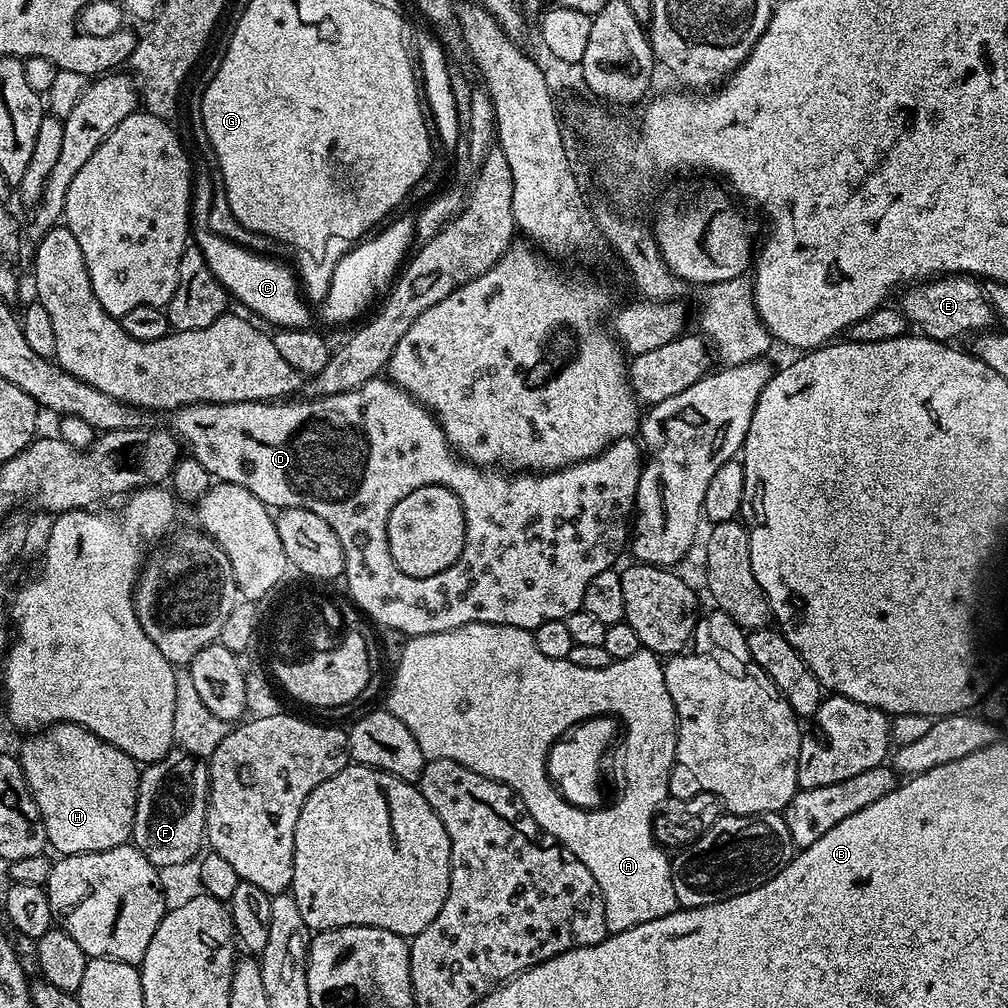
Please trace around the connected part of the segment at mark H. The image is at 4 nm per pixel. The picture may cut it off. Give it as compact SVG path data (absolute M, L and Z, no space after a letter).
M67 722L47 725L43 730L33 731L25 740L28 741L18 751L18 759L40 811L51 851L60 856L77 856L110 850L131 841L141 774L137 761L88 728Z

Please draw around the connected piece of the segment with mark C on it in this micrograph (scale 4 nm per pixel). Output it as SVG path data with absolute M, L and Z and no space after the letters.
M208 174L197 175L192 185L192 206L190 209L190 224L194 232L194 244L202 250L202 254L206 258L206 262L210 266L210 270L214 272L214 278L218 278L218 282L222 282L222 286L228 292L229 297L233 301L236 300L240 304L245 304L249 308L247 311L251 313L253 317L261 316L265 320L265 325L273 324L273 329L279 330L281 328L307 328L314 320L314 312L310 307L309 301L301 293L301 289L298 287L297 277L294 275L293 269L287 264L275 264L272 258L267 255L261 255L258 252L252 252L248 248L244 248L242 245L235 244L232 241L228 241L224 237L219 237L218 234L212 233L207 226L207 219L210 213L210 204L212 196L212 182Z

